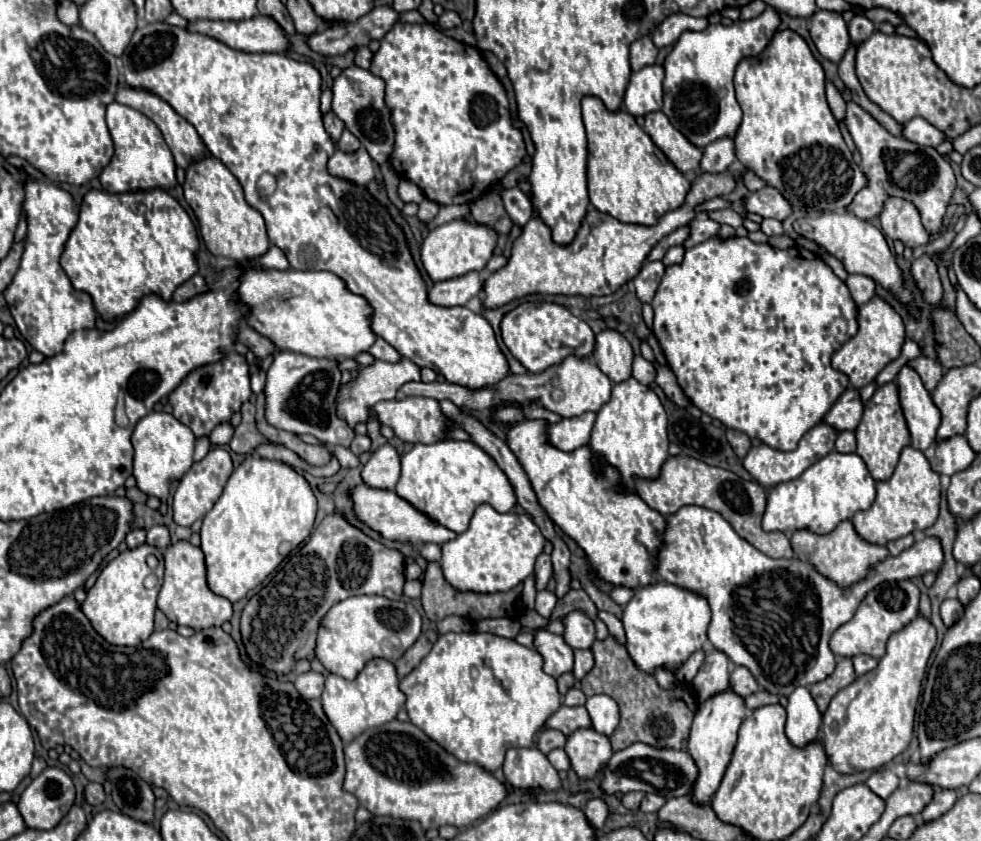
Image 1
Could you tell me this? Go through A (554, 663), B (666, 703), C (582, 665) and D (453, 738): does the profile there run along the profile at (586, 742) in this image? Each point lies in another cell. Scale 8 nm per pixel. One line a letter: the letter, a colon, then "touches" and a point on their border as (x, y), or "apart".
A: apart
B: touches (611, 745)
C: apart
D: apart

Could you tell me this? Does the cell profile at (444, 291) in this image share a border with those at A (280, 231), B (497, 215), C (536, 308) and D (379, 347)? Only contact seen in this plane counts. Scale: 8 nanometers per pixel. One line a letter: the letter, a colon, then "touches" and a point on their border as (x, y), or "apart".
A: touches (441, 305)
B: apart
C: apart
D: apart

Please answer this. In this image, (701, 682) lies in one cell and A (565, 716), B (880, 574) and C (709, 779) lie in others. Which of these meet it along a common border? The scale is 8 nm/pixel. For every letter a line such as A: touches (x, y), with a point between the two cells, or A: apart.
A: apart
B: touches (722, 651)
C: touches (715, 693)

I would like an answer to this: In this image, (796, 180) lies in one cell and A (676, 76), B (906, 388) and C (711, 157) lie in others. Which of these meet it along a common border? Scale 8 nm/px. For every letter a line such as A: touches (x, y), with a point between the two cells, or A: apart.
A: touches (734, 74)
B: apart
C: touches (734, 148)

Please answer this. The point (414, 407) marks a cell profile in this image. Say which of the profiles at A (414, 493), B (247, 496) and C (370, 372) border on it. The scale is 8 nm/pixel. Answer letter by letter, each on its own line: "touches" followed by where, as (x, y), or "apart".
A: touches (427, 443)
B: apart
C: touches (379, 401)

